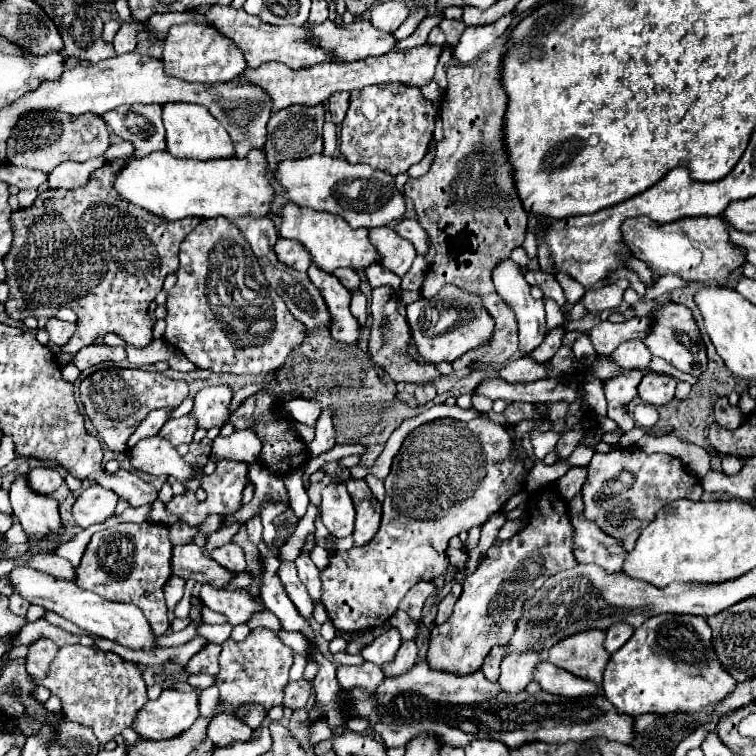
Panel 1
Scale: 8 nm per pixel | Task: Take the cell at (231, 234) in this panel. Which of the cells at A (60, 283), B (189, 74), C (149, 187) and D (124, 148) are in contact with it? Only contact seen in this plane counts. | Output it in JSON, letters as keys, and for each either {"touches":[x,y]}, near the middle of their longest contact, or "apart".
{"A":{"touches":[181,242]},"B":"apart","C":{"touches":[217,216]},"D":"apart"}

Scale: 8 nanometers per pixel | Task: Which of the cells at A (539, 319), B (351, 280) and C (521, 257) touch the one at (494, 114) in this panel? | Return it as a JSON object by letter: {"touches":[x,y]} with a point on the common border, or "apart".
{"A":{"touches":[504,300]},"B":"apart","C":{"touches":[513,250]}}

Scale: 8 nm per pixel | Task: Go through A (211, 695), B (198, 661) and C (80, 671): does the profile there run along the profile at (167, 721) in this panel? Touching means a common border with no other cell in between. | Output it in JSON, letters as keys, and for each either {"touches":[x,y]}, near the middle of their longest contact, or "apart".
{"A":{"touches":[198,706]},"B":"apart","C":{"touches":[137,712]}}

